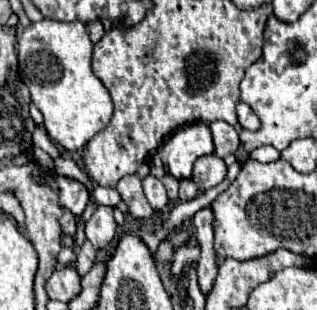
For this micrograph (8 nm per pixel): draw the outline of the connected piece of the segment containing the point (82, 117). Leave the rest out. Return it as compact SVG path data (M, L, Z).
M40 20L20 30L18 70L28 86L32 102L44 114L44 126L54 144L68 152L82 150L86 142L104 130L112 118L112 100L104 84L92 72L92 42L82 22Z

